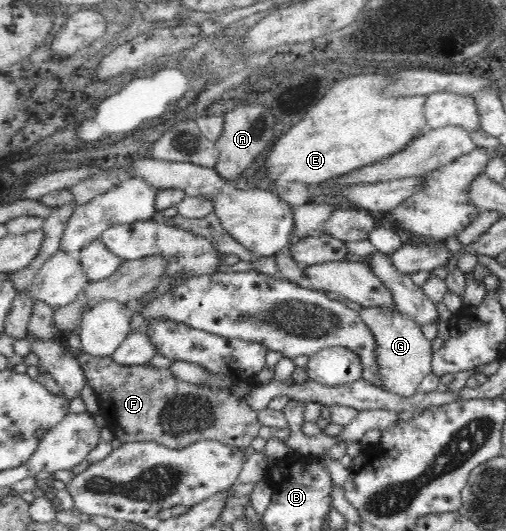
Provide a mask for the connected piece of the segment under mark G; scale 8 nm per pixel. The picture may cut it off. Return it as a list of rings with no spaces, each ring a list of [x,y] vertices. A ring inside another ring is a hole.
[[[374,306],[362,307],[359,316],[376,337],[376,352],[374,353],[380,365],[378,375],[384,381],[380,388],[404,397],[416,394],[422,379],[432,373],[431,364],[434,356],[432,342],[426,339],[420,325],[397,310],[385,312],[380,307]]]

